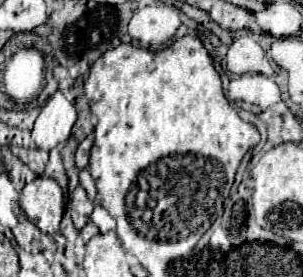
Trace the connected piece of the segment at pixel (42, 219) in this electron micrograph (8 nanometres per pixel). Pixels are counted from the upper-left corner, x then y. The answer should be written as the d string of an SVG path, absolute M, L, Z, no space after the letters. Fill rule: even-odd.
M37 176L31 184L25 184L19 198L21 208L27 218L45 234L53 236L59 232L59 224L63 218L63 190L49 176Z

